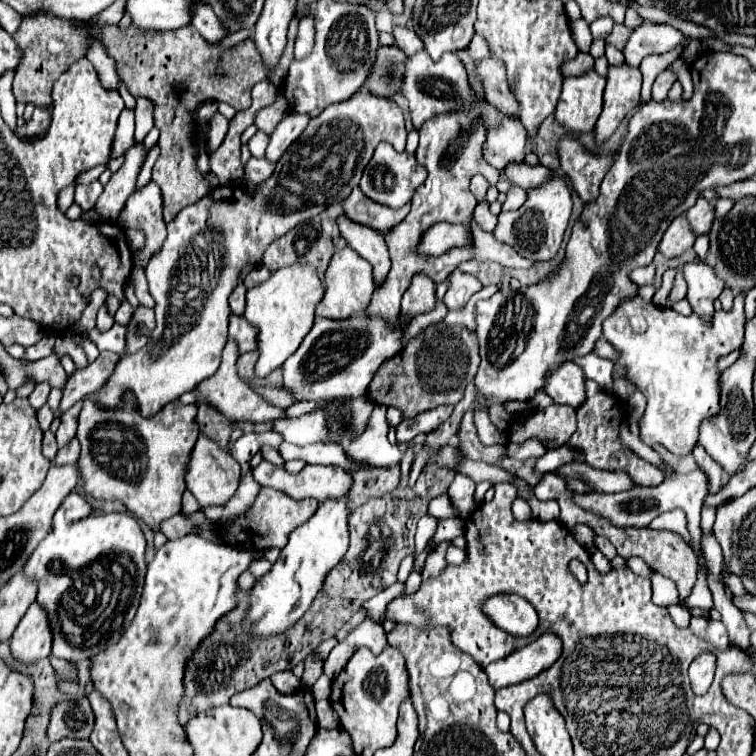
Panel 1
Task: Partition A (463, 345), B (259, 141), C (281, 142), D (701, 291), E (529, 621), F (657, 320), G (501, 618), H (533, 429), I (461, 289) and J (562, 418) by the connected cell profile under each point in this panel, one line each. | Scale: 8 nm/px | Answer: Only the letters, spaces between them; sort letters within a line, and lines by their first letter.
A
B
C
D
E G
F
H J
I

